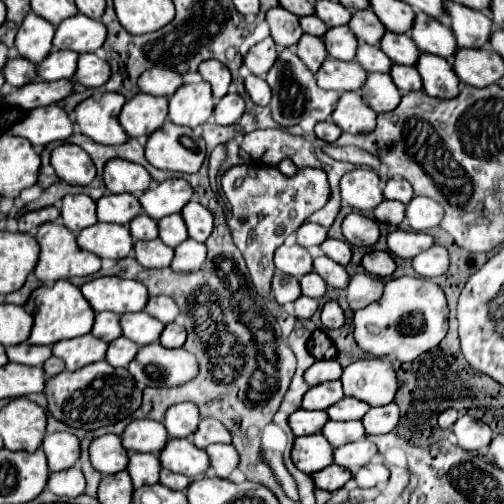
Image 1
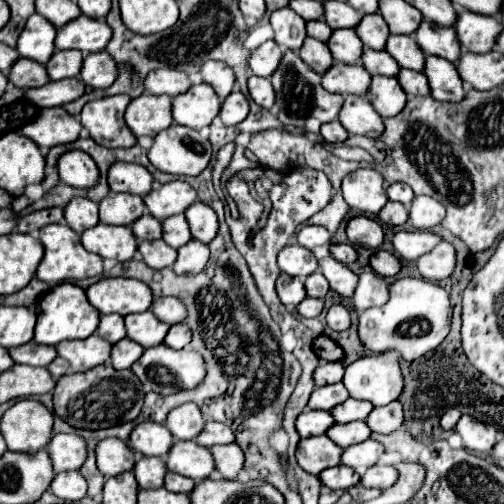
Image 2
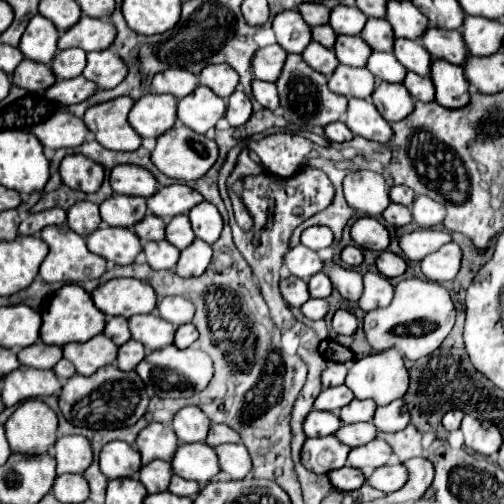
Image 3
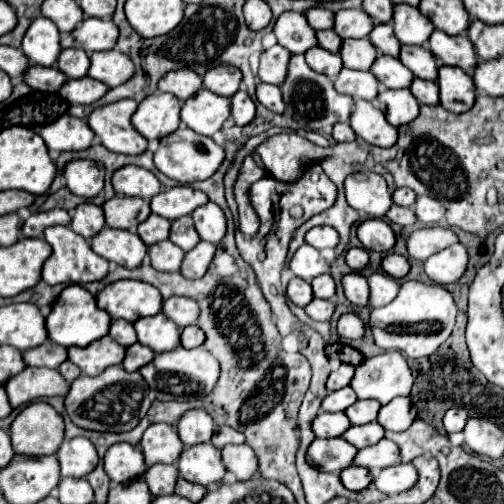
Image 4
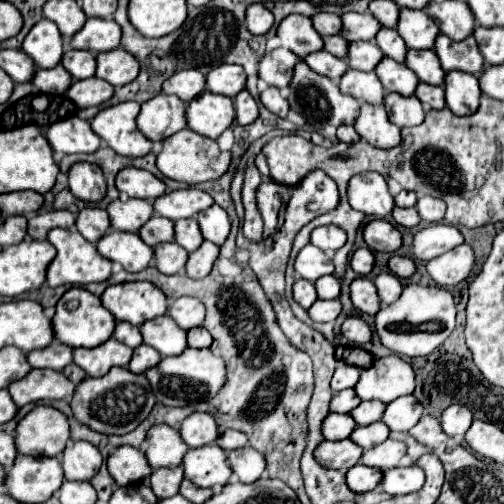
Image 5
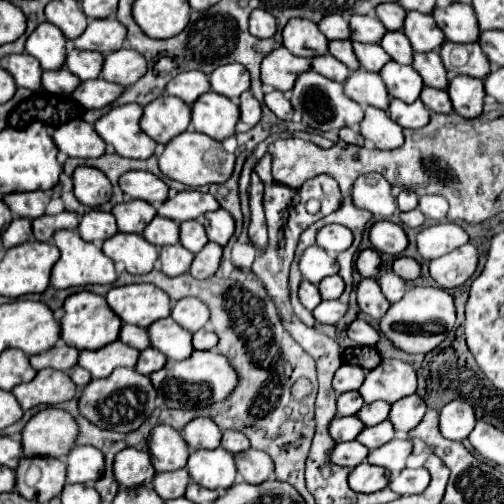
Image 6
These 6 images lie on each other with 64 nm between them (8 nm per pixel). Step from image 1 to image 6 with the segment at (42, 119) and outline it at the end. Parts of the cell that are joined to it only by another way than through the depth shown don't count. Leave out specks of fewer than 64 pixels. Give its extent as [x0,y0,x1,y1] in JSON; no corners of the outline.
[52,120,106,158]

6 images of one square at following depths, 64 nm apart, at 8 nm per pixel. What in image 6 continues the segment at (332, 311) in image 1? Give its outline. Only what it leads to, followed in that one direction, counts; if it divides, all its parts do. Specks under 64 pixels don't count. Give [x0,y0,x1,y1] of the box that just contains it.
[346,320,378,346]

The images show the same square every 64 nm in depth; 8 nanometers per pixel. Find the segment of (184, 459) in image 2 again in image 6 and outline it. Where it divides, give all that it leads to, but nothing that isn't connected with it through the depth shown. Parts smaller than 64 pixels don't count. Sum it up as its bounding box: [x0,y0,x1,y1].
[186,448,236,490]

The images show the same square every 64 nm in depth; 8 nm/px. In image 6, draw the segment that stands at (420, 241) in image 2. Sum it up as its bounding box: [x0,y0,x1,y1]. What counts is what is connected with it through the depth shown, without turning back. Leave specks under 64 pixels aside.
[416,222,468,262]

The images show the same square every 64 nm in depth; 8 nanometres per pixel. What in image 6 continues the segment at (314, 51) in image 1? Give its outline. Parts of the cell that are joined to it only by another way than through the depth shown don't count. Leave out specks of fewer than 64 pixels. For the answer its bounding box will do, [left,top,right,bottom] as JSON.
[312,54,348,82]

